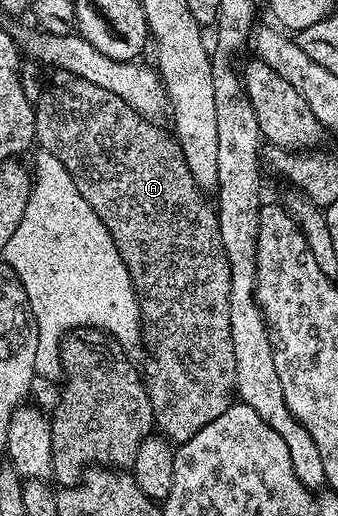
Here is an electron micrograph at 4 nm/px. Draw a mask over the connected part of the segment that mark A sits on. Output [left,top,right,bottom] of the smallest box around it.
[35,74,236,444]

